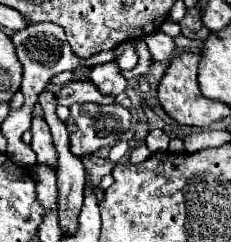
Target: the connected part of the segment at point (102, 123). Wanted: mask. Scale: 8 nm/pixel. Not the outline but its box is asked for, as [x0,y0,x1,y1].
[66,103,132,157]

